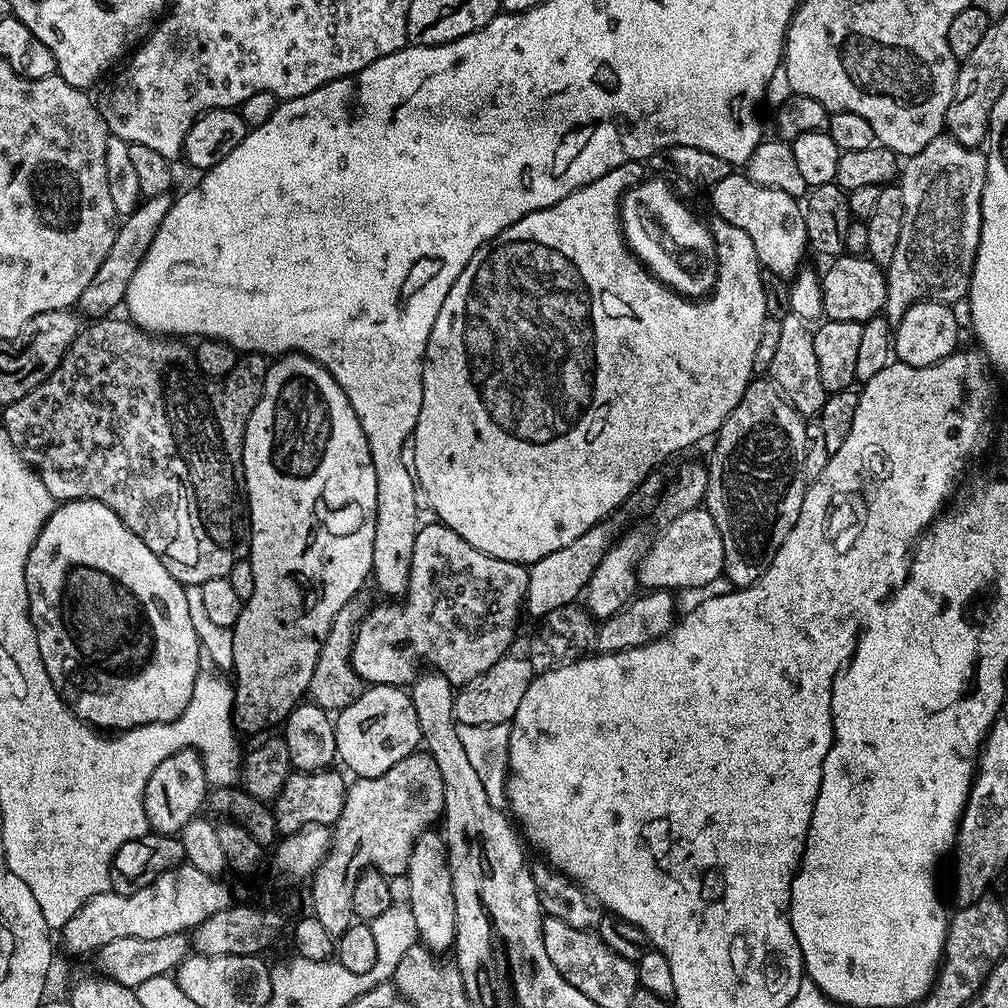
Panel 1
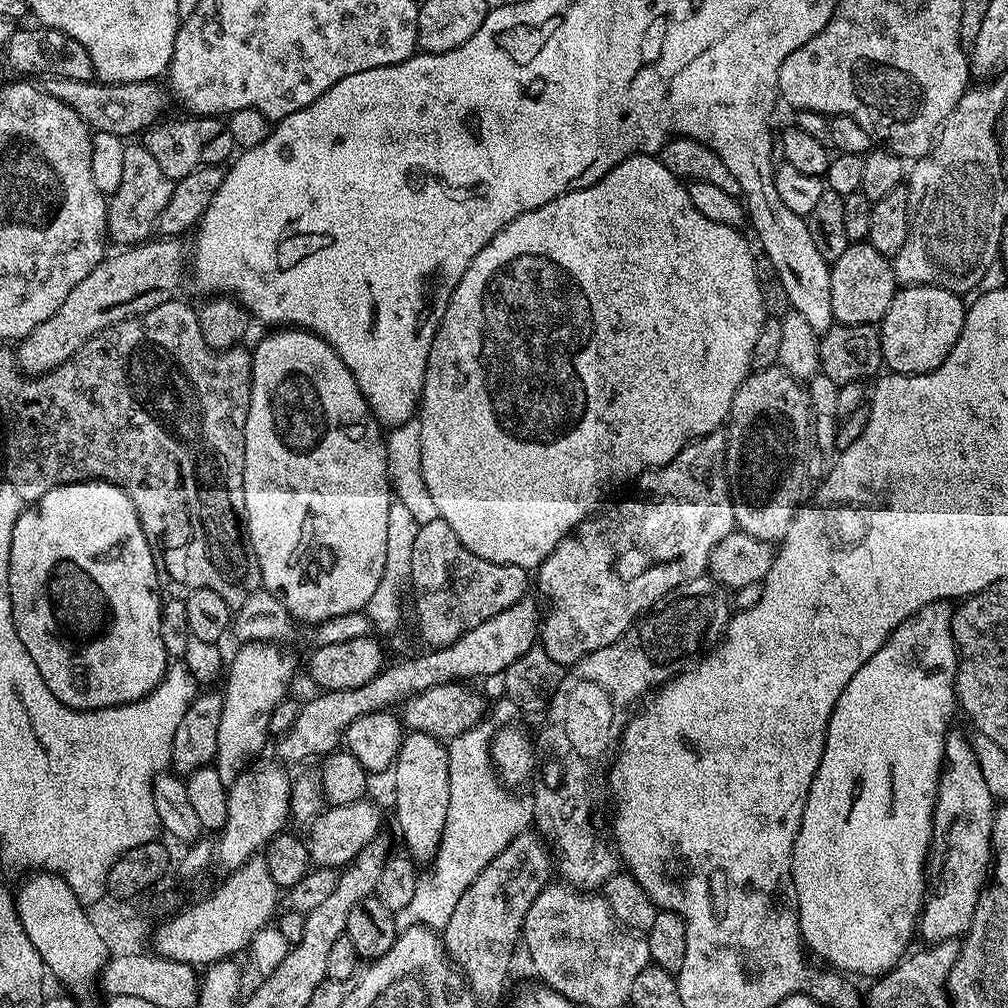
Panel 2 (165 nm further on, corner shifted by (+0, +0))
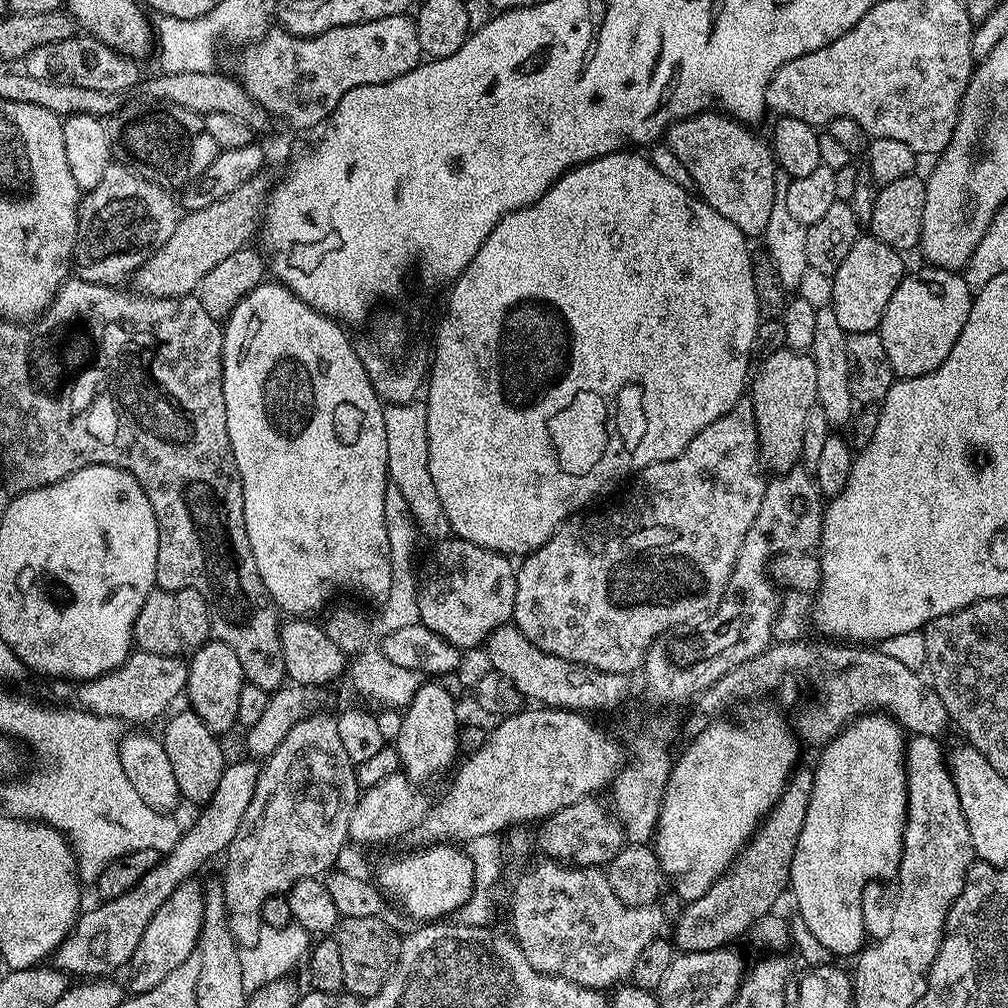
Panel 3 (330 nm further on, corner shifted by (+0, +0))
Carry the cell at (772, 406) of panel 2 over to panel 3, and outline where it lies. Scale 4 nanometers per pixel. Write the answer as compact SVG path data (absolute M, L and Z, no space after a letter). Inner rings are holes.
M787 346L767 353L763 360L760 373L757 376L755 373L751 381L750 399L756 415L763 467L767 471L769 468L769 473L779 474L788 472L801 463L807 414L817 405L818 370L808 352L793 352Z

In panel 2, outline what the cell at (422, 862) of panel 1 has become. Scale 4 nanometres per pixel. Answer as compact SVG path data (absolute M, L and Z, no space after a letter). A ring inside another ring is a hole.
M409 731L396 755L396 824L407 855L417 865L428 866L435 858L450 805L450 775L447 747L425 732Z

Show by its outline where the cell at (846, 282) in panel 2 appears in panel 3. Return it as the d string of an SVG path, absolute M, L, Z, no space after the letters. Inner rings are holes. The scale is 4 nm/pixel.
M861 234L846 254L842 266L830 277L832 284L832 300L830 306L842 330L849 334L853 332L874 332L879 329L882 314L886 314L886 306L894 295L894 290L904 281L906 267L905 257L895 252L886 242L878 242L871 234Z

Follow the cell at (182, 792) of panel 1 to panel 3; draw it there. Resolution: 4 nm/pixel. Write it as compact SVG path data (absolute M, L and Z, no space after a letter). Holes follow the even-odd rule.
M211 639L191 653L192 660L187 661L188 686L186 700L189 700L191 711L202 718L208 729L217 734L228 732L237 727L238 694L242 694L242 686L246 683L242 662L230 646L226 646L218 639Z

